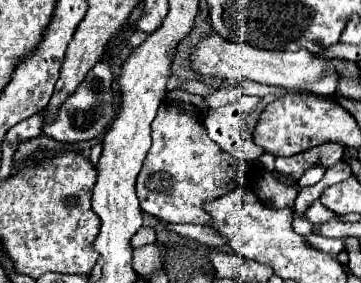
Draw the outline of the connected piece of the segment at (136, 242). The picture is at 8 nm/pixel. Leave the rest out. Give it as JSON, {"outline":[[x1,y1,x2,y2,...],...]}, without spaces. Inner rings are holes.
{"outline":[[140,228,140,230,134,234,134,238,132,238,132,246,138,248,138,246,150,244,150,242,154,242,154,240,156,240,154,228]]}

